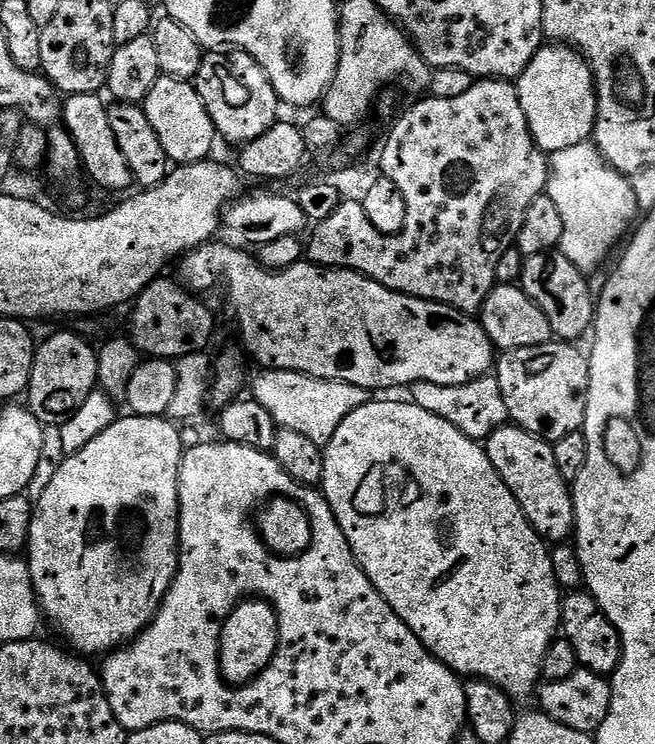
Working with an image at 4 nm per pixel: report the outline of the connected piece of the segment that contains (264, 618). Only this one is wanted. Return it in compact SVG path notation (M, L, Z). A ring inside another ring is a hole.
M259 598L241 601L224 620L220 631L219 668L225 683L233 686L255 680L268 668L273 654L279 651L280 624L272 605Z

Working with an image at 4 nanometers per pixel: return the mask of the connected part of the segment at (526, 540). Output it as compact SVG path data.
M369 399L367 404L358 406L358 410L354 410L354 414L350 414L350 418L346 418L342 426L338 426L338 430L334 430L334 438L330 438L327 448L324 449L322 495L332 508L332 513L336 515L338 526L346 534L354 558L360 561L360 568L366 578L372 580L374 590L378 590L378 594L386 598L390 610L398 613L406 626L414 630L414 634L420 639L422 646L426 646L431 656L437 656L457 676L489 680L513 698L526 695L532 687L533 691L541 683L542 658L546 658L546 650L550 650L553 640L557 639L561 631L562 589L554 578L549 545L530 526L514 494L508 489L506 482L502 482L487 451L477 441L462 434L462 430L450 426L446 418L429 414L417 404L403 404L400 400Z

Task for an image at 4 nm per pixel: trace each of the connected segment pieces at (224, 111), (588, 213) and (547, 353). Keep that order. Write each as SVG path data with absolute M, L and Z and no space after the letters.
M239 50L209 51L194 83L196 93L202 98L217 133L235 146L262 138L262 134L266 134L266 130L277 123L276 107L281 107L282 102L276 97L270 78L250 54Z
M592 142L551 153L546 195L554 198L554 206L562 214L559 251L585 274L603 264L612 247L629 235L638 216L631 179L608 165L608 159Z
M549 342L510 350L495 361L494 375L506 402L509 421L515 427L549 442L583 429L590 370L588 356L576 348L579 347L572 342Z

